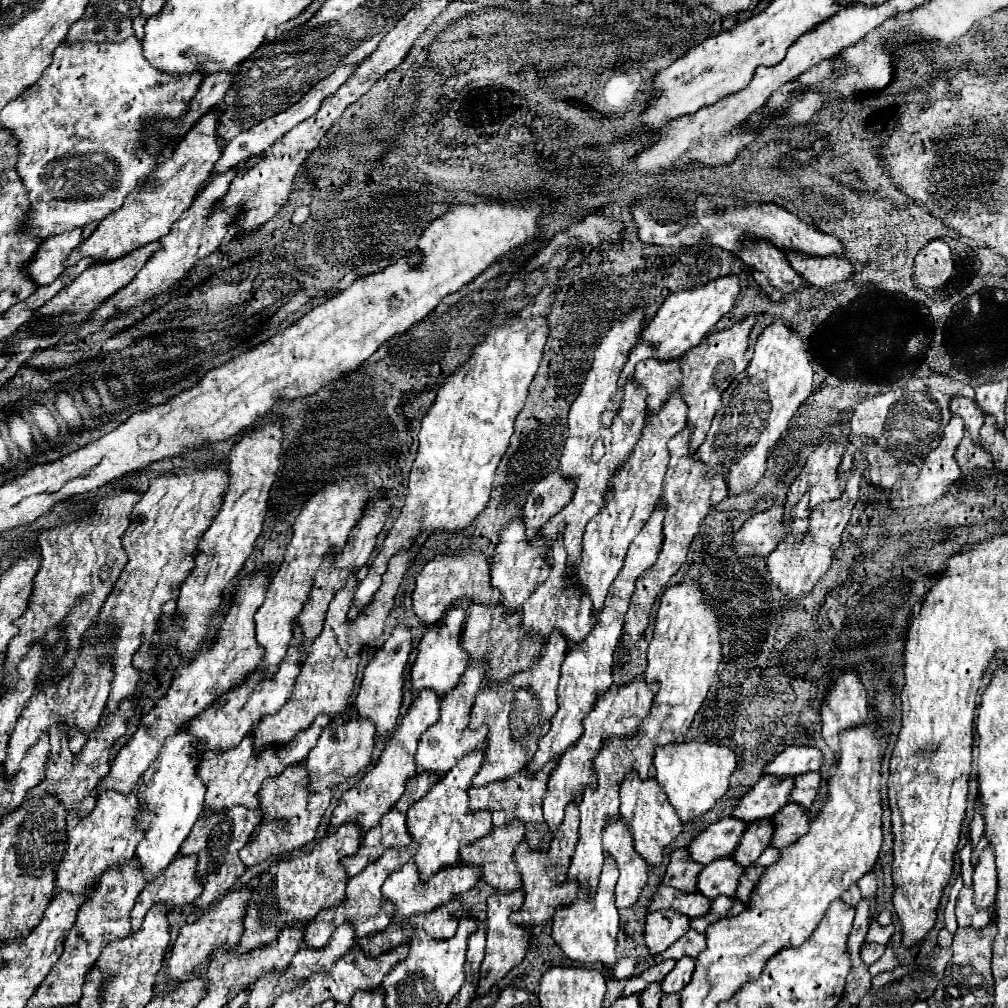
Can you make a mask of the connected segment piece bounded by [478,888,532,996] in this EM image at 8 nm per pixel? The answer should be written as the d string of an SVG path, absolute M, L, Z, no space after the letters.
M518 888L516 892L496 892L488 898L488 942L486 942L486 956L480 970L480 984L478 996L486 994L492 984L502 980L516 964L520 964L528 952L530 944L530 928L522 924L508 924L508 918L514 910L518 910L524 902L524 890Z

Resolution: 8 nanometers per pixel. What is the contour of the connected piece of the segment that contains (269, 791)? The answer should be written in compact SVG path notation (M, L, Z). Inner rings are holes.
M294 764L288 766L282 774L270 776L262 784L262 804L260 808L264 810L264 820L260 826L254 830L252 840L240 850L240 858L246 866L256 866L264 860L278 860L294 854L296 850L304 848L312 838L316 836L316 830L322 822L322 816L326 808L330 806L332 790L324 788L318 794L308 792L308 770L306 764Z

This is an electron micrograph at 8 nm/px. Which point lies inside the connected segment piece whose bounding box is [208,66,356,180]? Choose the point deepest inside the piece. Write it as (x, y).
(248, 143)

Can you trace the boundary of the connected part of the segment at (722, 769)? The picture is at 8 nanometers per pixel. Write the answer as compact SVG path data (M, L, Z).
M708 742L666 744L662 748L656 748L654 766L656 780L664 788L676 814L682 822L690 822L708 812L726 794L730 774L736 768L736 754L728 746L716 746Z

